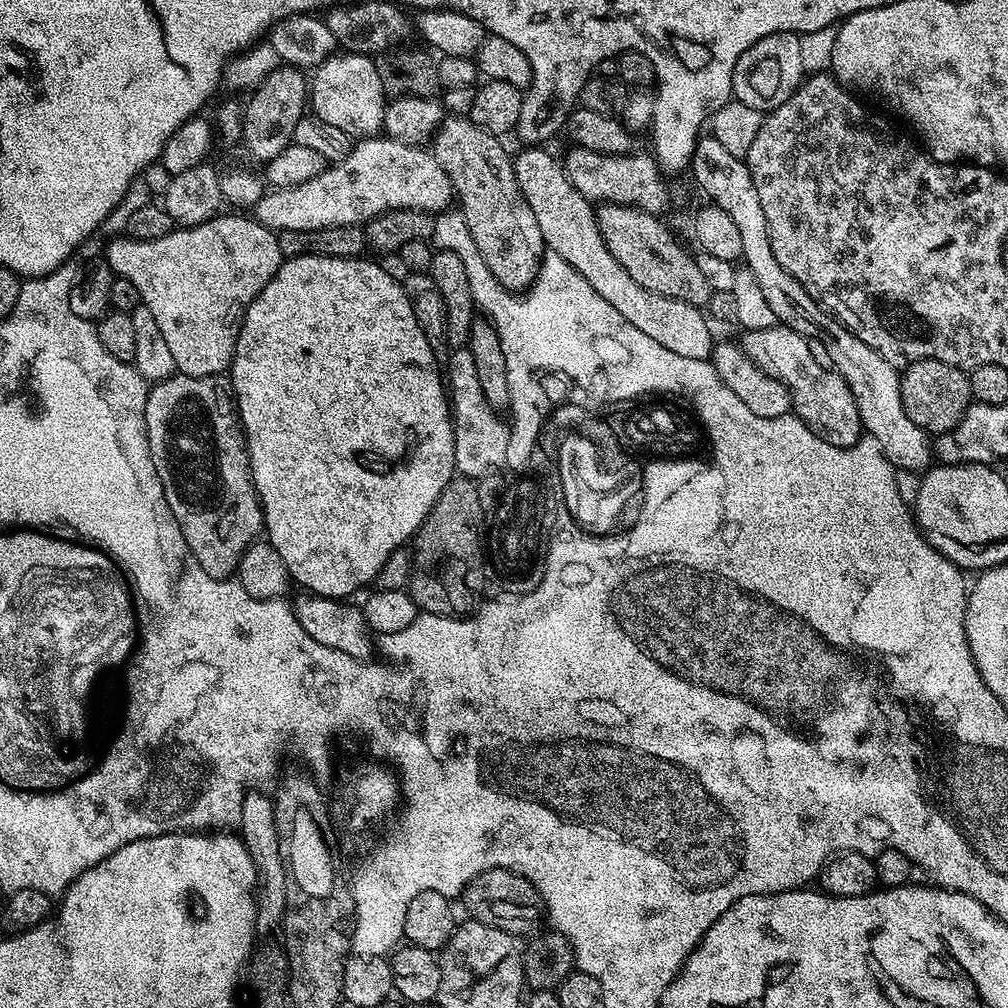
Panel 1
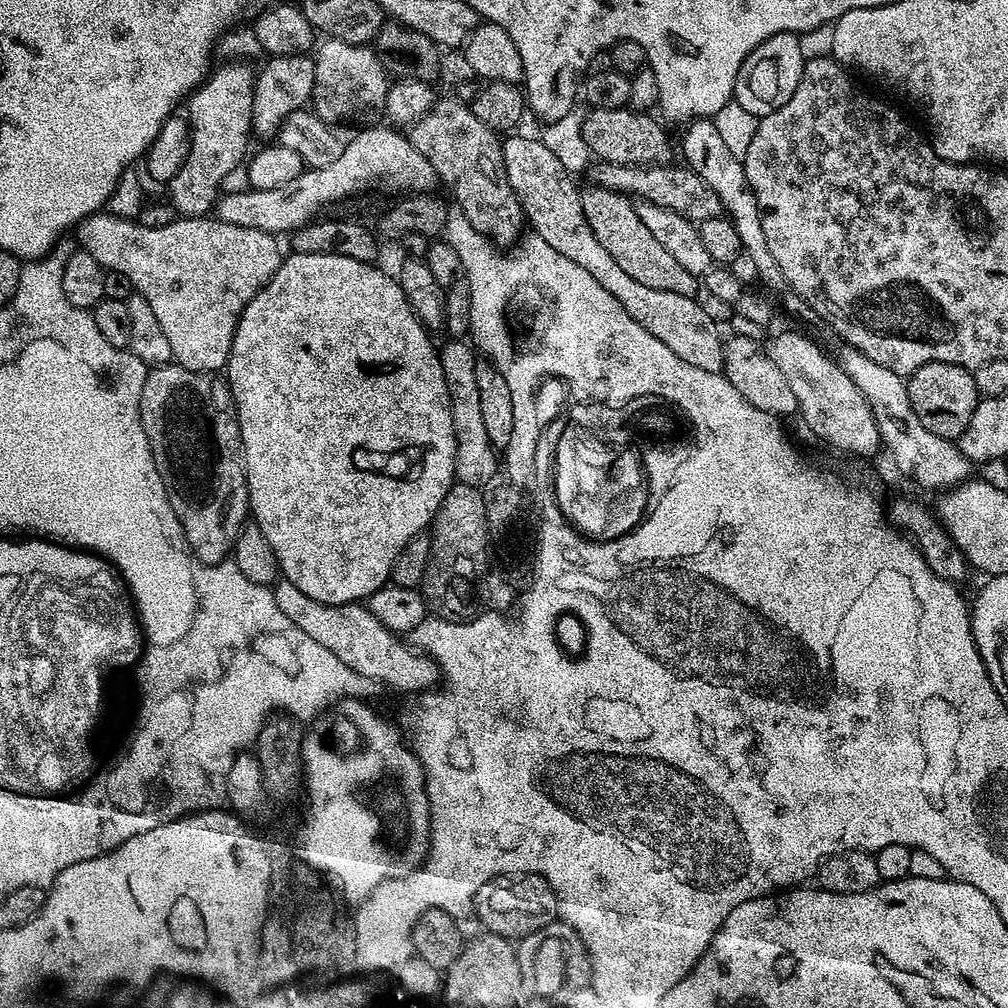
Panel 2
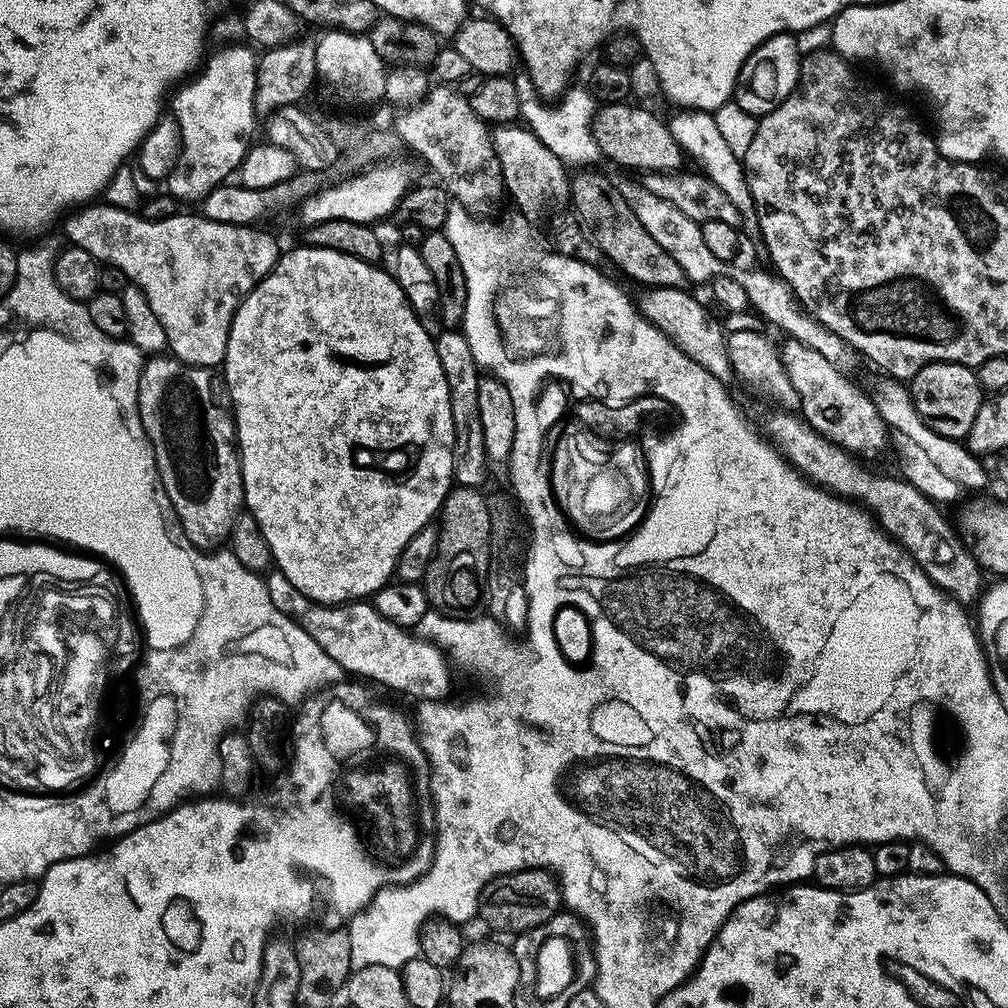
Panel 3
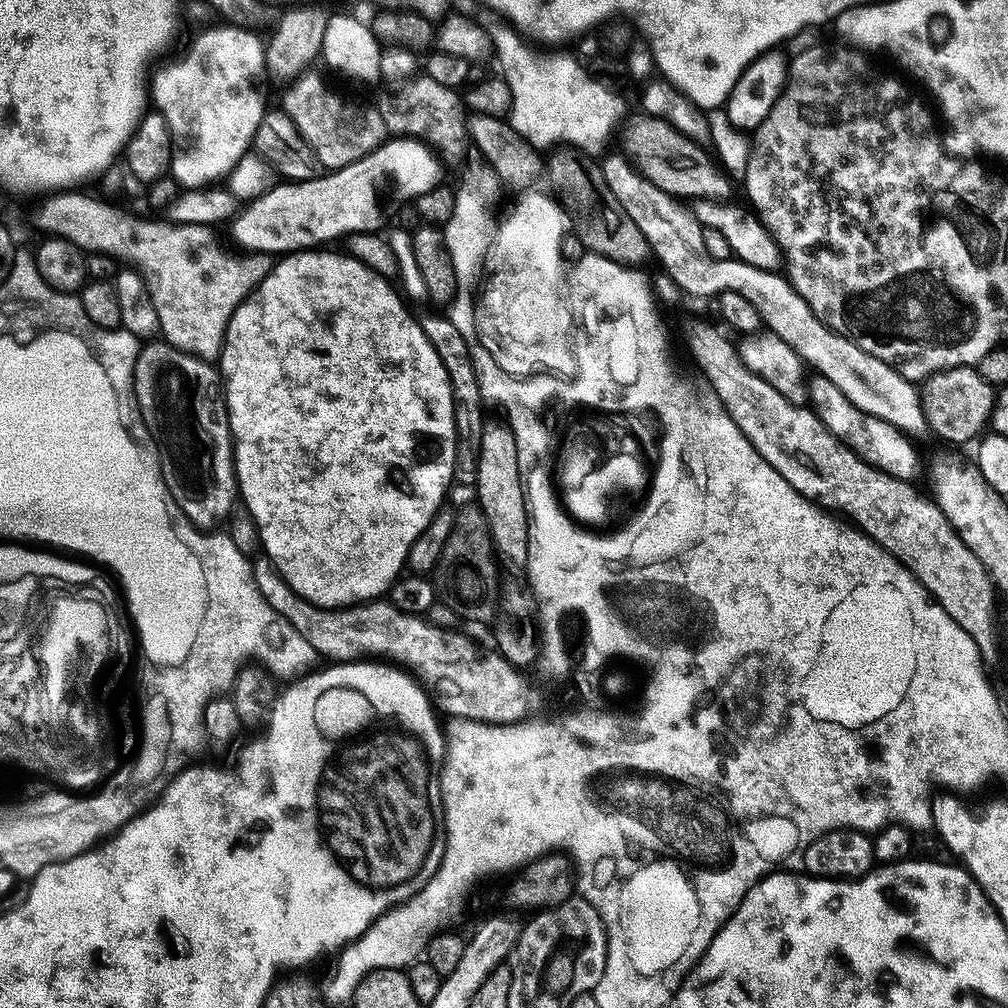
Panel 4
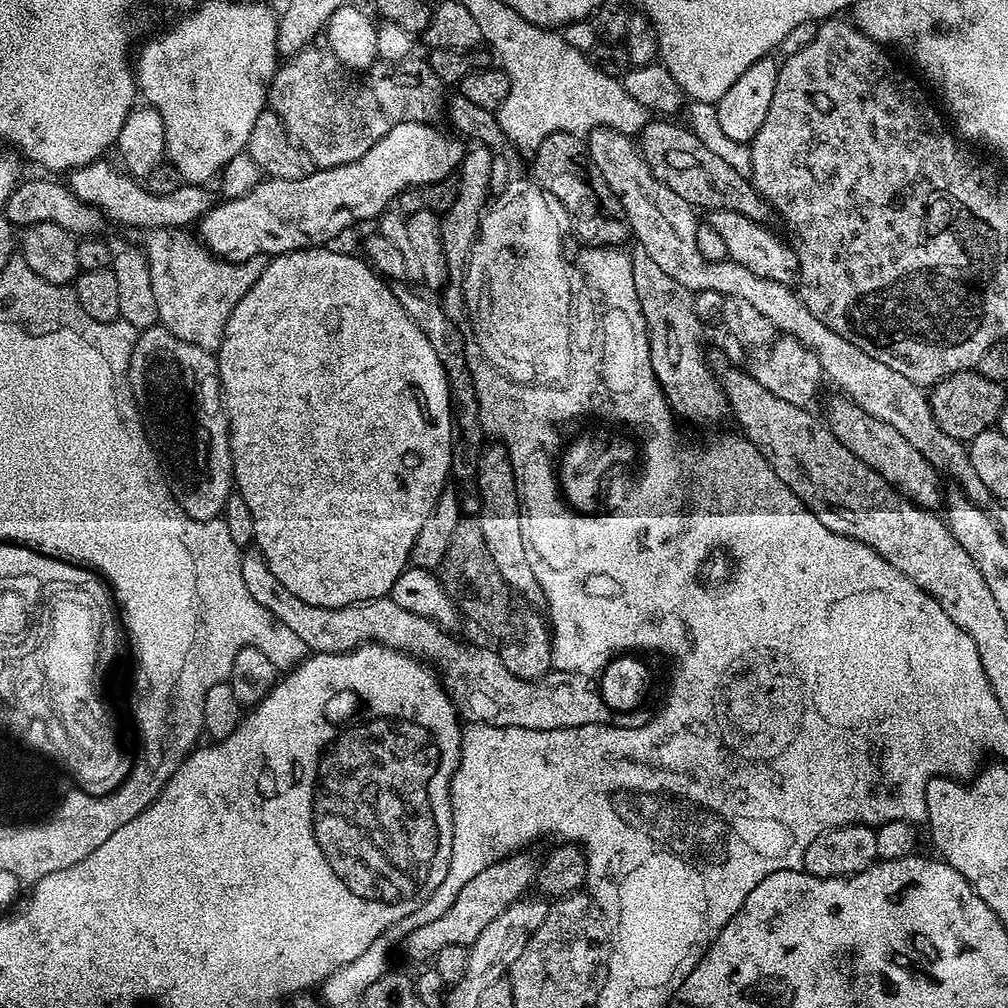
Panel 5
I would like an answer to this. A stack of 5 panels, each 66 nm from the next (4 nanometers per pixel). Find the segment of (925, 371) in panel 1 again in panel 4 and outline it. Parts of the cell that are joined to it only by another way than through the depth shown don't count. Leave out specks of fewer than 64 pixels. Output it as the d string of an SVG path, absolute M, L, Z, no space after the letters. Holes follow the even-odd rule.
M975 367L944 368L923 381L918 391L922 414L928 423L928 432L941 436L946 443L964 444L967 440L975 441L989 427L997 389L986 383Z

